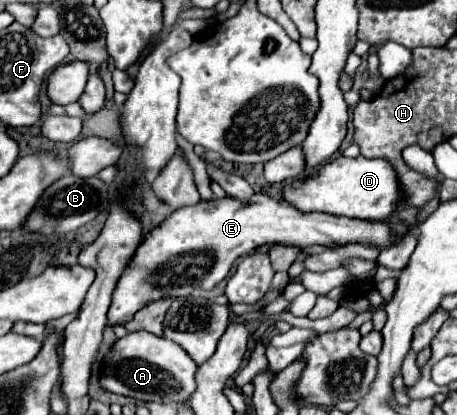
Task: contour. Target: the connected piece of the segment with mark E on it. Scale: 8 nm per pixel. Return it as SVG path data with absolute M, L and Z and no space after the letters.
M254 194L248 202L234 200L232 196L226 198L214 198L210 202L198 202L194 206L182 208L172 212L158 228L154 228L138 246L132 262L124 270L122 278L118 280L118 286L112 296L112 306L108 310L108 326L126 324L134 318L134 314L144 308L146 304L158 300L158 298L184 298L190 296L194 290L210 290L220 280L226 278L232 264L238 256L248 254L250 250L258 246L296 246L300 250L310 246L346 246L346 244L370 244L378 250L386 248L386 244L392 244L396 240L396 234L390 230L386 222L374 222L374 220L358 220L348 216L334 216L334 214L322 214L322 212L298 212L290 204L282 204L268 194Z

